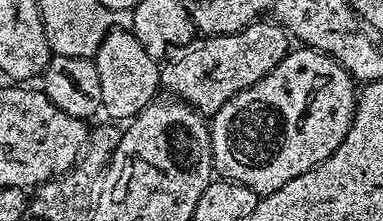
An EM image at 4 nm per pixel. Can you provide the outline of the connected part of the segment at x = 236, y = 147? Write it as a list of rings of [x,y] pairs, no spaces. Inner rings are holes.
[[[304,46],[294,47],[288,54],[283,57],[276,66],[255,86],[235,94],[224,106],[211,117],[211,154],[213,155],[213,171],[220,179],[234,180],[243,186],[247,186],[252,192],[257,193],[258,197],[270,196],[279,186],[287,186],[291,178],[299,178],[299,174],[307,174],[315,166],[319,166],[323,161],[338,148],[347,134],[347,130],[353,121],[353,111],[357,109],[358,89],[355,87],[355,81],[349,75],[349,71],[335,58],[327,54],[317,52],[314,48]],[[295,90],[303,90],[303,96],[307,94],[305,90],[313,90],[313,100],[307,106],[307,114],[299,122],[295,122]],[[271,104],[277,110],[283,112],[285,116],[285,144],[269,144],[269,124],[257,122],[257,112],[261,114],[261,108],[255,110],[255,106],[265,106]]]

